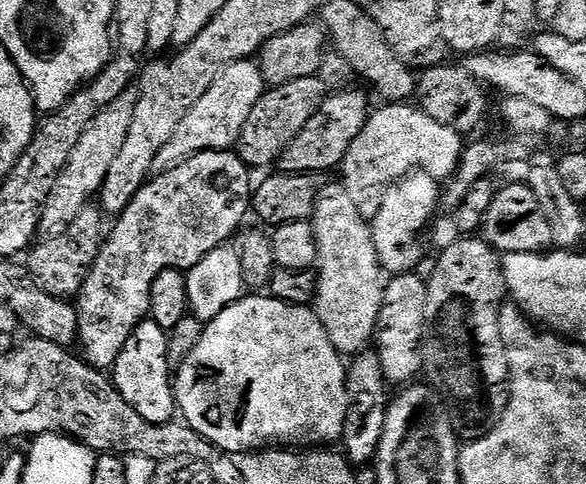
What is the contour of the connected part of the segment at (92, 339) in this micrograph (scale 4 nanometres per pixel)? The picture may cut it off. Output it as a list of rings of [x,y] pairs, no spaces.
[[[235,150],[203,151],[174,169],[153,174],[144,187],[138,189],[101,242],[98,257],[74,303],[78,312],[78,347],[84,350],[83,362],[101,373],[111,369],[118,361],[118,353],[122,353],[122,345],[130,341],[130,333],[149,318],[150,289],[158,273],[187,273],[212,250],[225,246],[245,226],[244,218],[249,218],[254,190],[254,179],[248,175],[251,175],[250,168]]]

